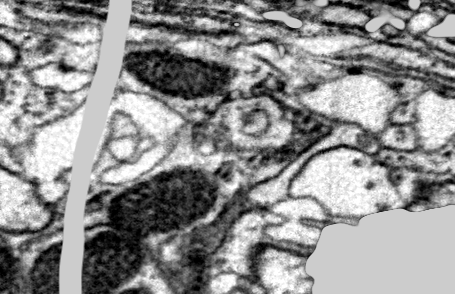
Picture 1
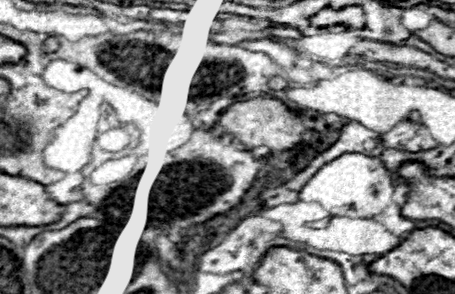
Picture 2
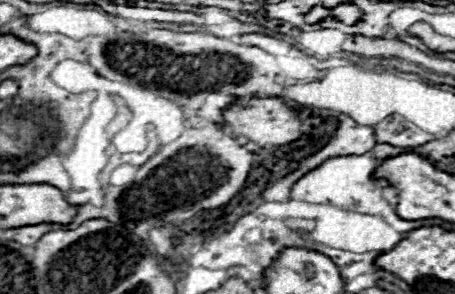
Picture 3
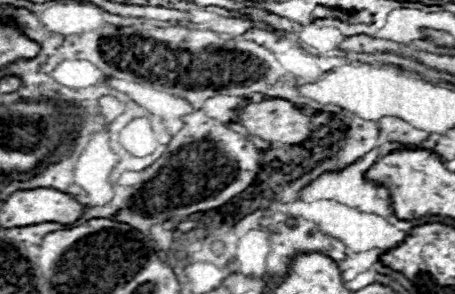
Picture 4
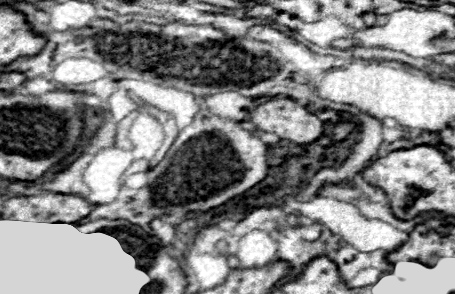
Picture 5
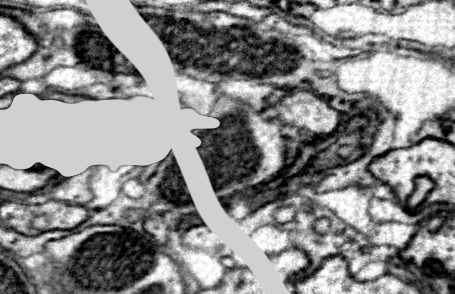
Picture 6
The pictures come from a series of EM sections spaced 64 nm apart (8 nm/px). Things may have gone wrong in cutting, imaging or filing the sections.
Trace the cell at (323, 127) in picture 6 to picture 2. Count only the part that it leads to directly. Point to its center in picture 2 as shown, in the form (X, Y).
(269, 123)

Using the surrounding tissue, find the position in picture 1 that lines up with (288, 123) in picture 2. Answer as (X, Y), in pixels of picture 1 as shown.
(288, 122)

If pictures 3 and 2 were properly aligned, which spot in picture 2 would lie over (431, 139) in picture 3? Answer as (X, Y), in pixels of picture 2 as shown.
(442, 142)

